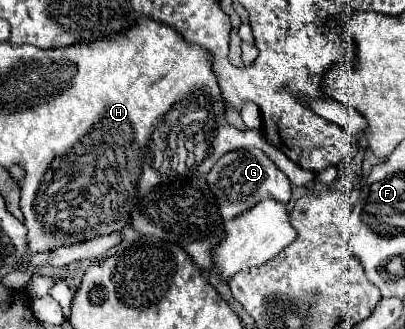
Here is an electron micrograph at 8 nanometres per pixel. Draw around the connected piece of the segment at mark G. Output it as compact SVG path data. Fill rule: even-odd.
M236 149L228 151L212 171L206 175L208 185L212 187L212 193L216 195L218 209L224 221L230 221L232 217L240 215L244 209L250 209L256 205L256 201L264 197L274 197L278 201L288 203L290 201L290 181L288 177L274 165L274 161L262 151L262 149Z

